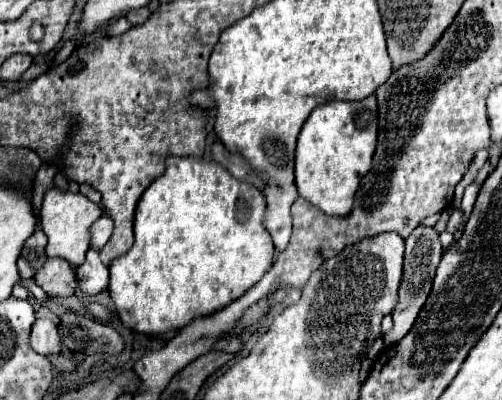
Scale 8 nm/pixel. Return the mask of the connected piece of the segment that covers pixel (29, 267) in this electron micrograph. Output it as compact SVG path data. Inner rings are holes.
M36 230L34 238L30 238L24 244L22 254L18 258L18 268L24 278L34 278L34 274L44 266L46 262L44 248L46 248L46 234L42 230Z

